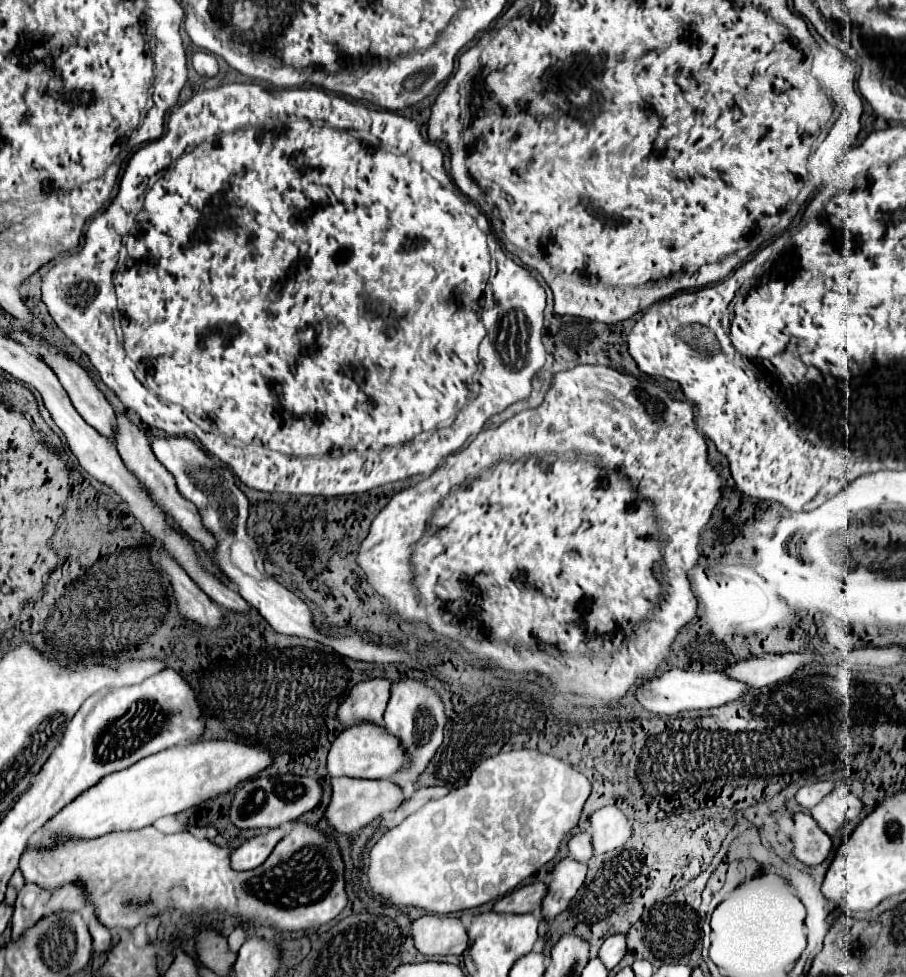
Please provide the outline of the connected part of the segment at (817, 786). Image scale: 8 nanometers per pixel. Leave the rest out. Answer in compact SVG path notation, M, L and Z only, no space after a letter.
M814 782L814 784L808 784L808 786L802 786L798 792L796 792L796 802L804 808L812 808L816 806L826 794L830 794L834 788L832 782Z

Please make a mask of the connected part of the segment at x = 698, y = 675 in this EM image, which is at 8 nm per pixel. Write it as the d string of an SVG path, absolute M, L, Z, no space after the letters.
M670 668L666 672L660 672L652 680L646 680L638 690L636 690L636 700L642 708L654 714L666 714L672 716L682 710L698 710L698 708L714 708L722 706L726 702L736 700L748 690L744 682L734 682L726 678L720 672L692 672L692 670L680 670L680 668Z

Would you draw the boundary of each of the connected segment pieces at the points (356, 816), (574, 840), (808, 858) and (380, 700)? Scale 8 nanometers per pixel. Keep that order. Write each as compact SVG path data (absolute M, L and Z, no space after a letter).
M332 778L332 800L326 808L326 818L336 832L350 834L368 826L384 812L396 810L408 796L390 780L360 780L360 778Z
M580 832L574 834L568 842L568 850L570 850L570 858L578 860L578 862L588 862L592 858L592 842L590 842L590 834L588 832Z
M794 814L794 850L792 854L806 866L818 866L826 860L832 842L830 836L814 822L810 814Z
M372 678L354 684L350 696L338 708L338 716L344 728L360 720L382 724L382 714L390 698L390 684L392 682L388 678Z

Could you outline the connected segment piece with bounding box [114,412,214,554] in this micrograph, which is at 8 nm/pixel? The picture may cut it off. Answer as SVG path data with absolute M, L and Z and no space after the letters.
M116 412L116 414L118 414L118 438L116 438L114 444L116 444L118 454L122 456L124 464L138 476L138 480L148 488L148 492L166 510L166 514L176 522L176 526L184 534L188 534L192 540L200 542L206 548L206 552L210 554L210 550L214 550L214 540L210 538L210 534L206 534L206 530L202 530L202 518L198 518L196 506L186 502L186 498L182 498L182 494L176 488L176 482L172 478L172 474L154 458L146 432L142 428L138 428L134 422L130 422L130 418L126 414L120 414L120 412Z

